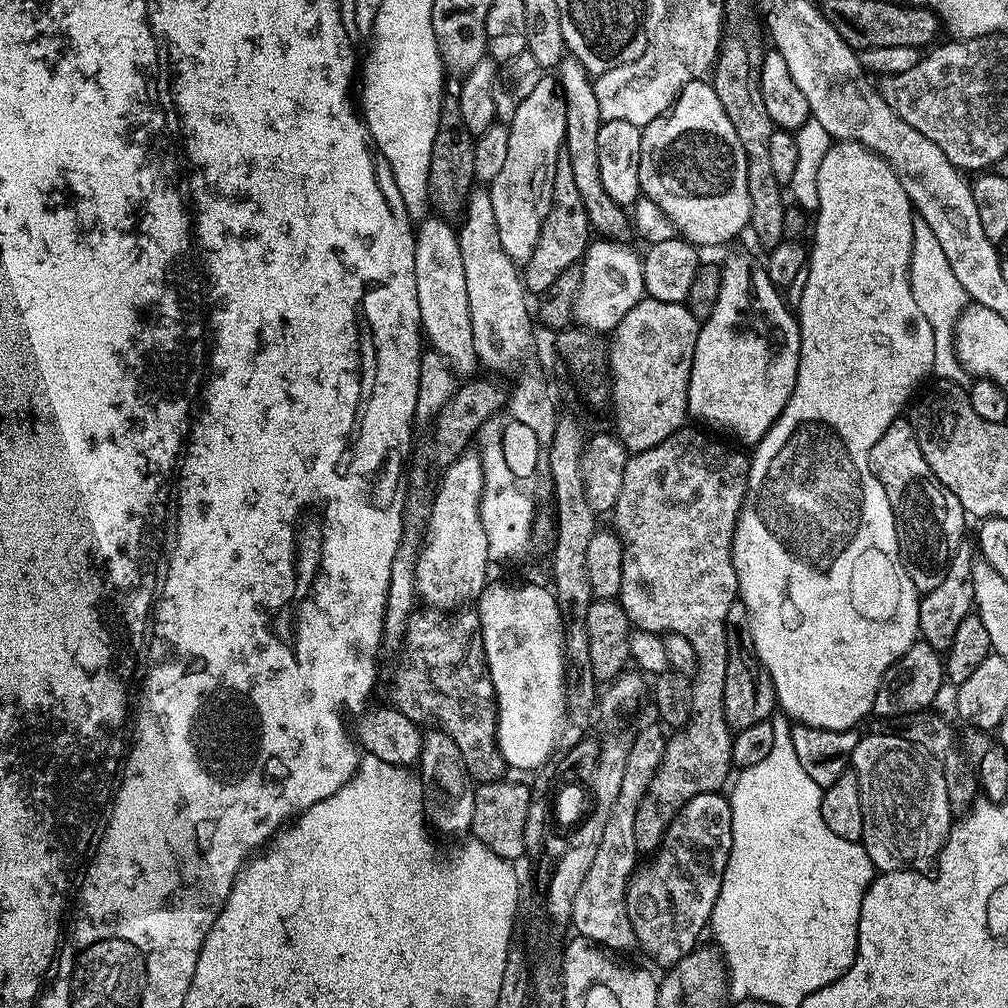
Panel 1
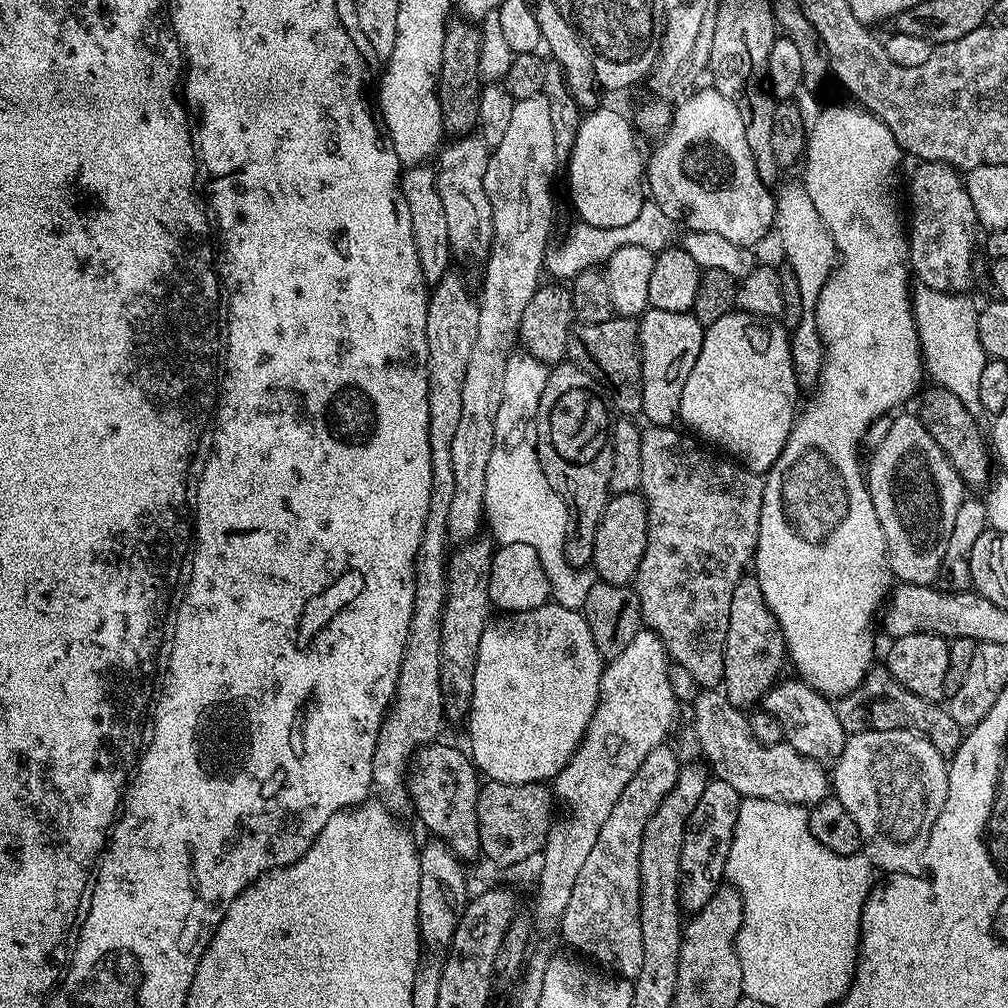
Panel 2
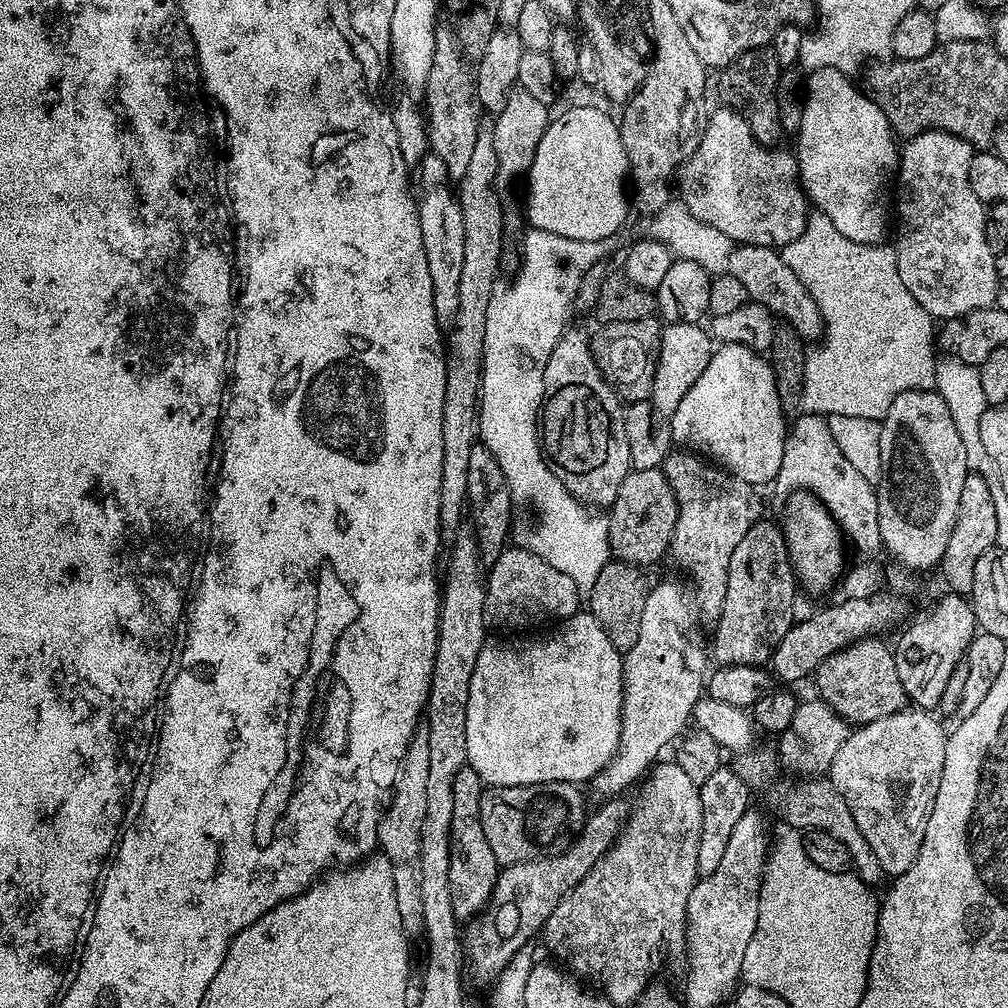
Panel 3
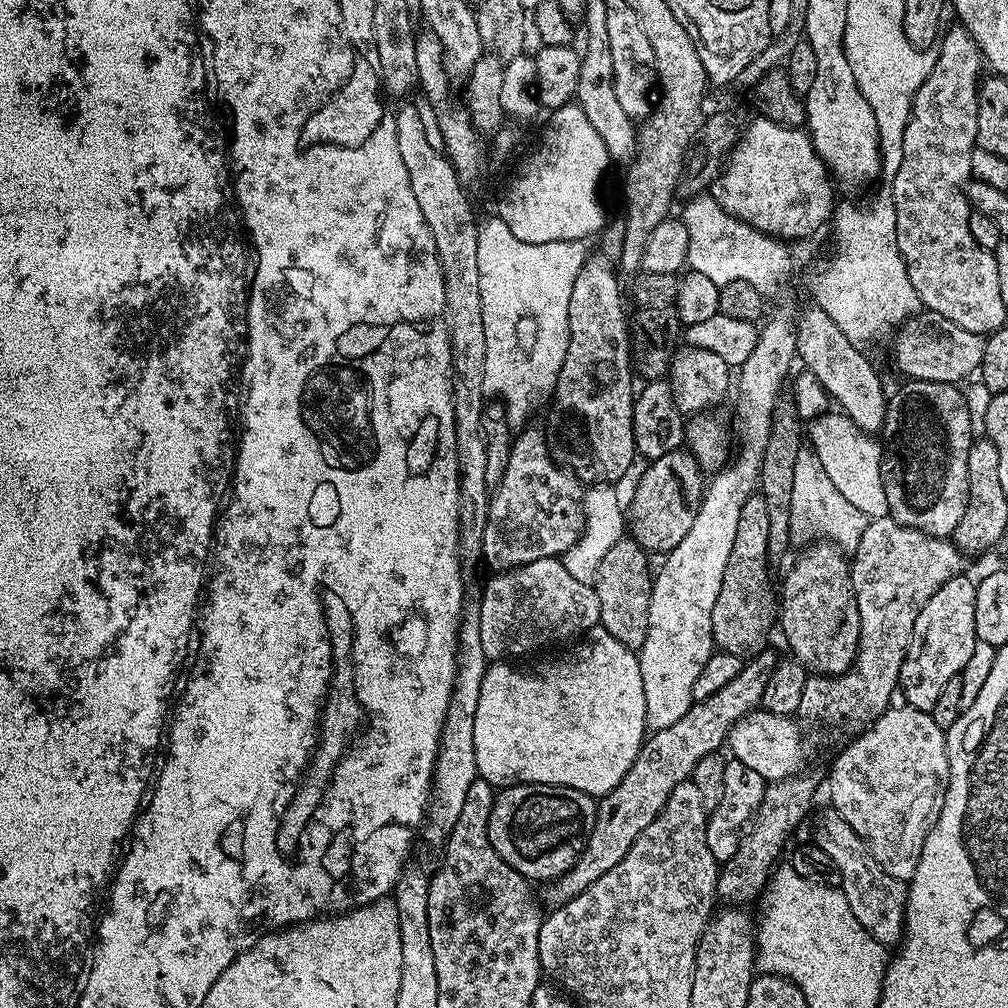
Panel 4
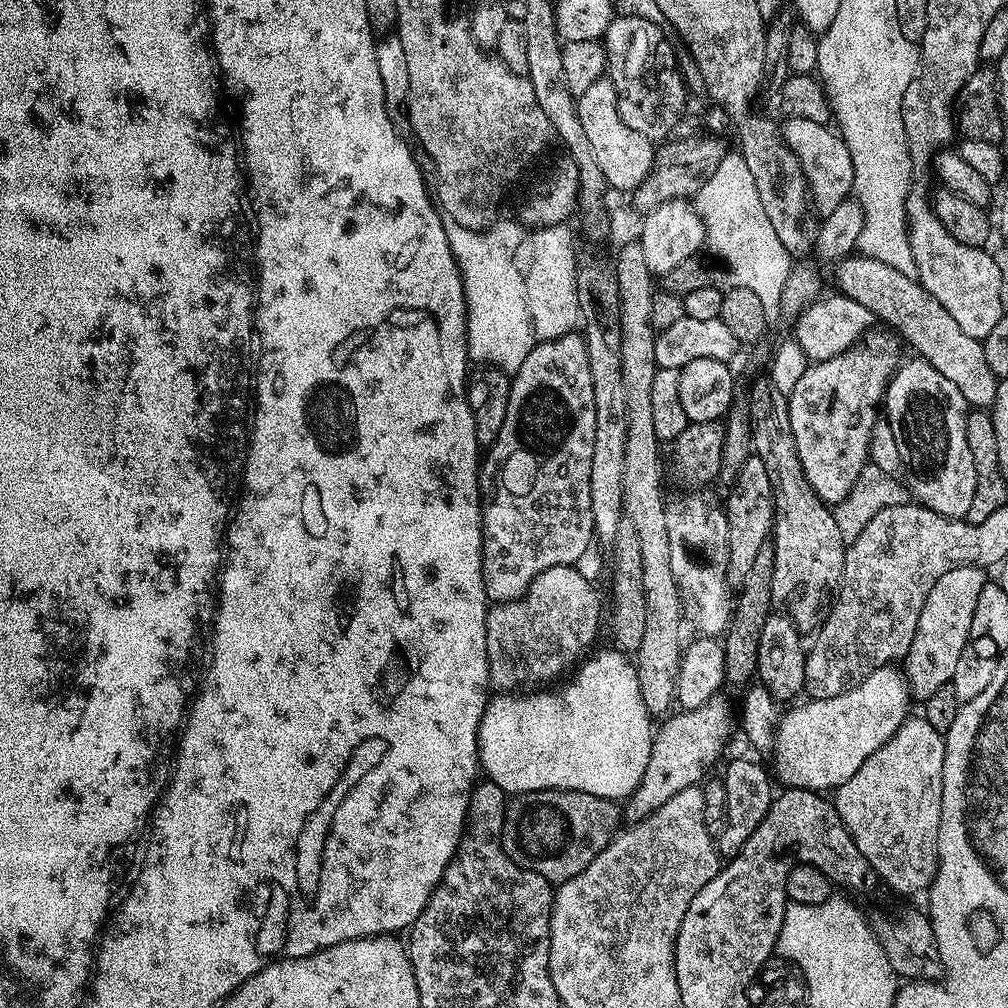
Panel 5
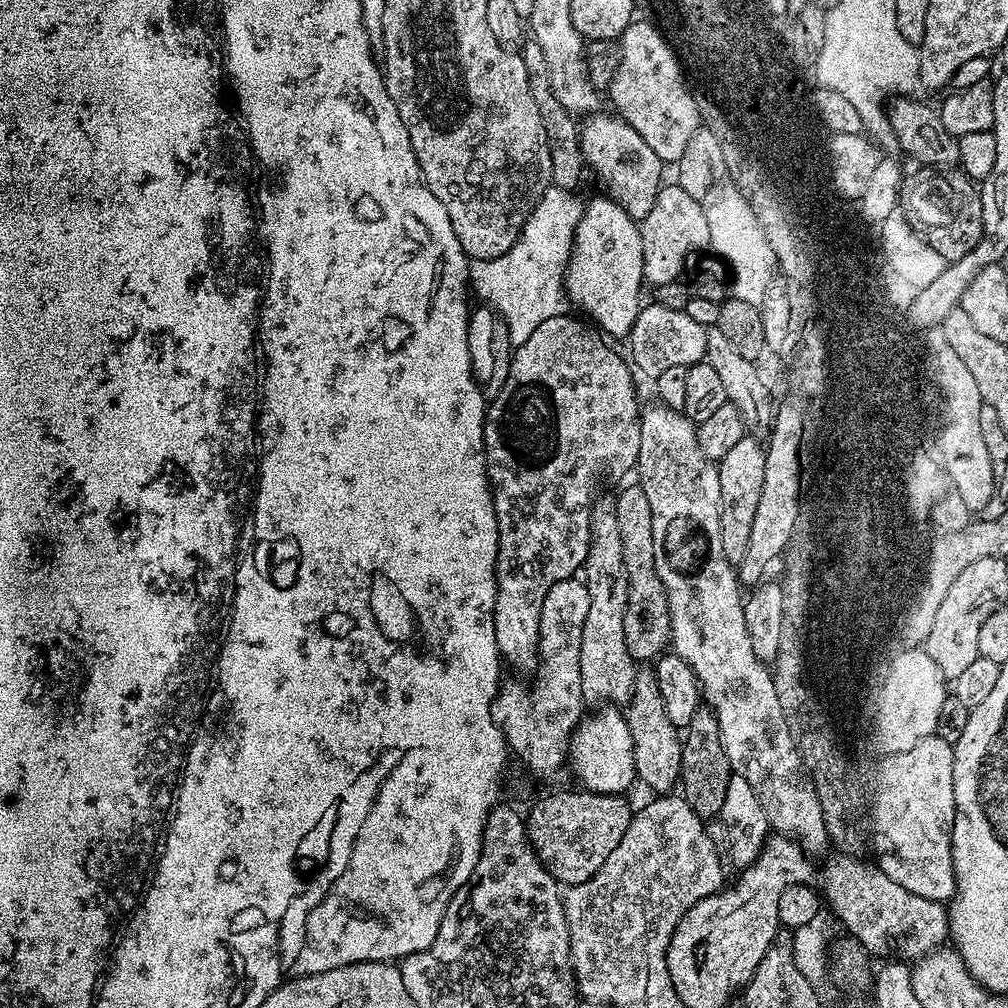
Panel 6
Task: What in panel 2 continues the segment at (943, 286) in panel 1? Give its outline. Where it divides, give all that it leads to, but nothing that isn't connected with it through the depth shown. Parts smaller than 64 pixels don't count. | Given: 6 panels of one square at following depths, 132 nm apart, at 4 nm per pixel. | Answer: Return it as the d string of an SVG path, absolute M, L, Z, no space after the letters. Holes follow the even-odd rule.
M917 287L914 292L916 329L920 335L920 355L926 365L926 376L937 388L950 390L950 394L974 414L980 412L978 402L978 378L982 378L982 366L989 357L978 338L977 305L967 300L967 295L939 292L937 288Z

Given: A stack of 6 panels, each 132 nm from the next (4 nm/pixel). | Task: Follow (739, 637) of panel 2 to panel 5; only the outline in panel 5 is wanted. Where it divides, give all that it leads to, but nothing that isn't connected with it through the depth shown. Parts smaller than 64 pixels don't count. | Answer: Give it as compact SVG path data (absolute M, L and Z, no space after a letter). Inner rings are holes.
M749 455L742 462L742 466L734 473L732 489L728 492L728 583L732 586L740 586L744 577L753 567L754 558L757 557L758 548L764 542L769 541L774 523L774 501L772 499L772 487L770 486L770 474L766 474L766 466L762 458Z

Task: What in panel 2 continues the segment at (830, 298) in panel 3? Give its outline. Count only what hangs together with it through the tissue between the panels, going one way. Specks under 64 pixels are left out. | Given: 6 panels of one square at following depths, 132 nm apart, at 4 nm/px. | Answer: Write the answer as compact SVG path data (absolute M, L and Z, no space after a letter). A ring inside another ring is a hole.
M777 189L776 198L776 229L782 236L785 261L792 266L800 286L802 308L805 315L800 320L798 327L791 333L791 358L792 368L795 370L797 385L804 388L813 387L820 377L821 366L824 361L824 350L820 334L816 331L816 317L813 314L817 304L818 294L828 280L829 274L835 267L837 254L833 245L832 235L827 226L822 222L808 196L802 192L785 194Z

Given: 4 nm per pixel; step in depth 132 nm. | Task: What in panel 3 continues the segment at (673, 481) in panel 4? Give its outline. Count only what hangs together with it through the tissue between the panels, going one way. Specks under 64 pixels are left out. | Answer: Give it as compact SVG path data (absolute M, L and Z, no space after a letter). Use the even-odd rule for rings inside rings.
M655 468L628 472L607 518L608 541L612 547L611 555L615 559L637 566L658 563L664 552L666 556L669 551L678 518L678 502L663 471Z

